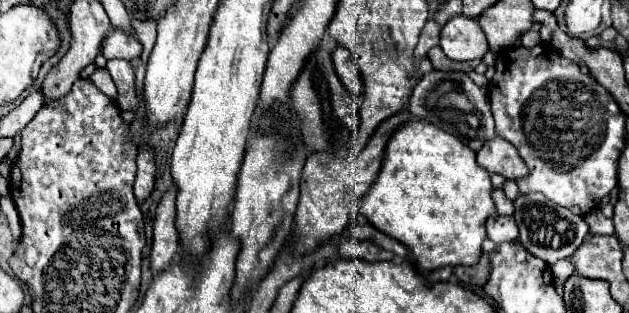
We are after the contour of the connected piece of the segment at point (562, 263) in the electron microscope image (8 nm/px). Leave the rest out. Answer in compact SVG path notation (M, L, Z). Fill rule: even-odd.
M564 258L561 260L558 260L554 265L551 266L551 271L554 275L557 275L555 277L555 281L560 282L561 284L564 284L566 282L566 279L574 273L575 269L569 258Z

